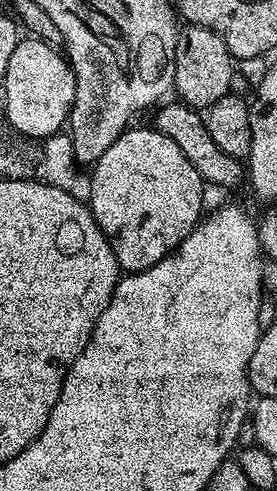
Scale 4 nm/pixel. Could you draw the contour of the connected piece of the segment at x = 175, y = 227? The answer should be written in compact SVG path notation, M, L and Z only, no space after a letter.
M128 127L117 142L101 154L101 158L90 169L91 198L89 207L97 226L105 234L111 244L113 254L117 258L120 269L130 274L140 272L165 258L190 234L204 215L203 188L205 181L193 170L193 162L181 154L177 142L173 138L165 138L165 134L155 131L154 127Z

